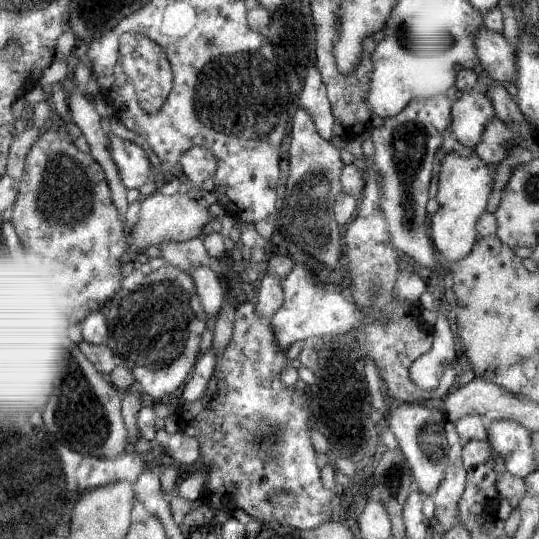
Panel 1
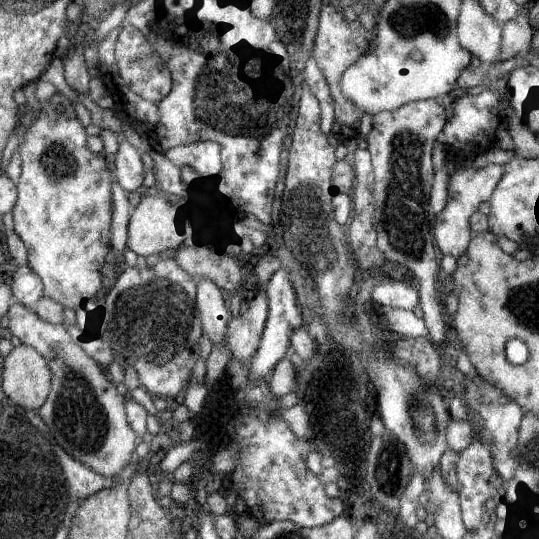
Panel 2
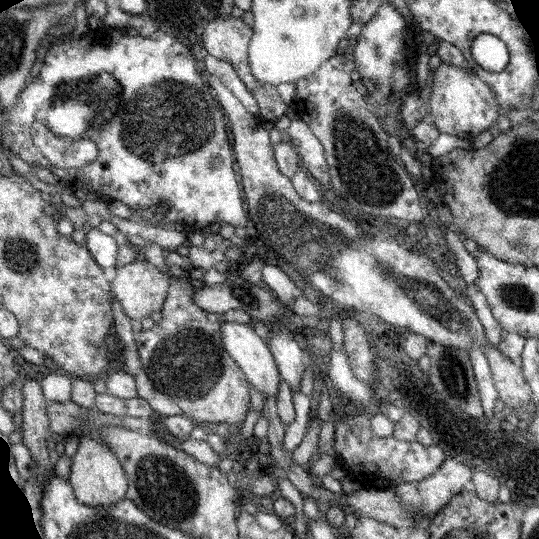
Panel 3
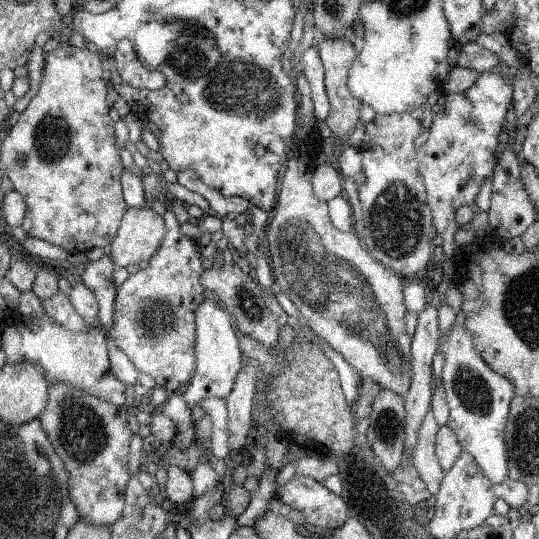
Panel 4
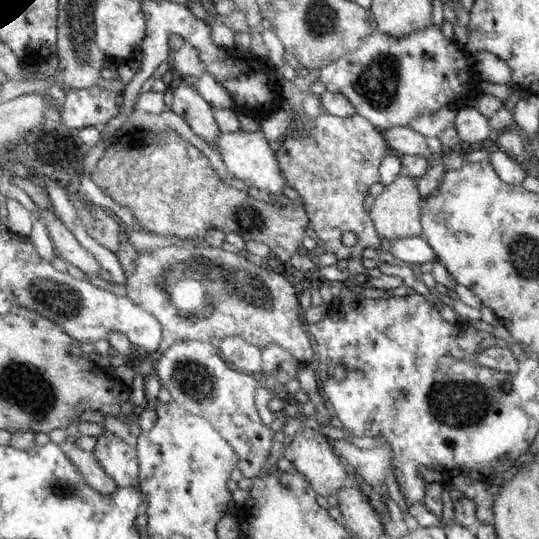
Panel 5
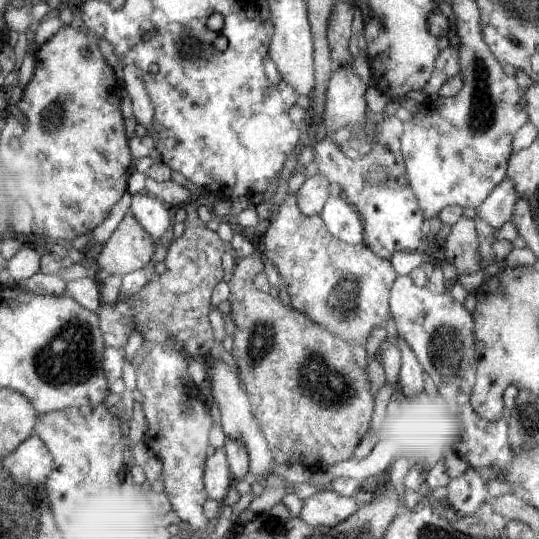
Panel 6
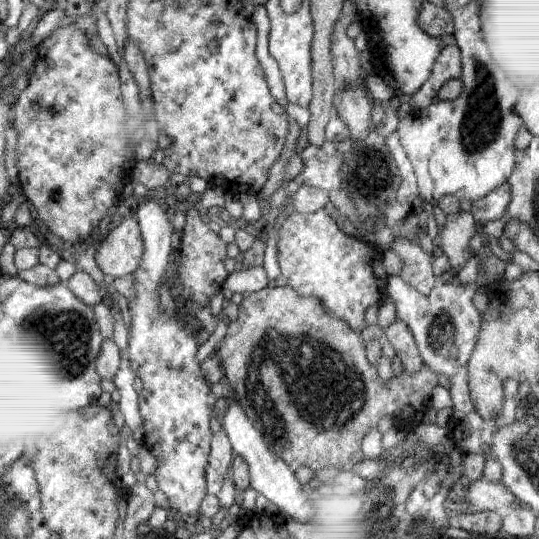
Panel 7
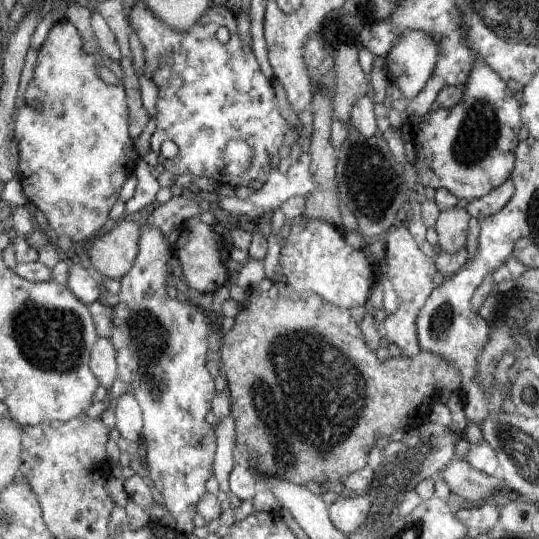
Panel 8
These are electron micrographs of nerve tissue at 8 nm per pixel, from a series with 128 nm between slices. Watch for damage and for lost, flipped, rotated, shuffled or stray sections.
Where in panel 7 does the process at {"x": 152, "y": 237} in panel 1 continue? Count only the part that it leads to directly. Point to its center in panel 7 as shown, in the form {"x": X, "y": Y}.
{"x": 120, "y": 253}

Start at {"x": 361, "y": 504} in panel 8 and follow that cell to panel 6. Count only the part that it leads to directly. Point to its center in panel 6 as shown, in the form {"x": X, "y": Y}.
{"x": 327, "y": 509}

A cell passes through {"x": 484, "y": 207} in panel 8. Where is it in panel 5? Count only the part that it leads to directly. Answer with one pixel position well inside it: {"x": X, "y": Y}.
{"x": 119, "y": 459}

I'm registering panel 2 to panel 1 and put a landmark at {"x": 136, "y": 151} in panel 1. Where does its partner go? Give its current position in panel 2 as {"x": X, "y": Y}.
{"x": 136, "y": 151}

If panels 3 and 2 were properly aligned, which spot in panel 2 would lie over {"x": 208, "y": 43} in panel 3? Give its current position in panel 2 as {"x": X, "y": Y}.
{"x": 314, "y": 39}

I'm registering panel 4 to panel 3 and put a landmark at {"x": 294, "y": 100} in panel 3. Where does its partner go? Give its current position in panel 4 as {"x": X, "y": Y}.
{"x": 366, "y": 128}

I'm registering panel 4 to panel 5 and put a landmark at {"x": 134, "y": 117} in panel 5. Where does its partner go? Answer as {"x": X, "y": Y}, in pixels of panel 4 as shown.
{"x": 292, "y": 472}

